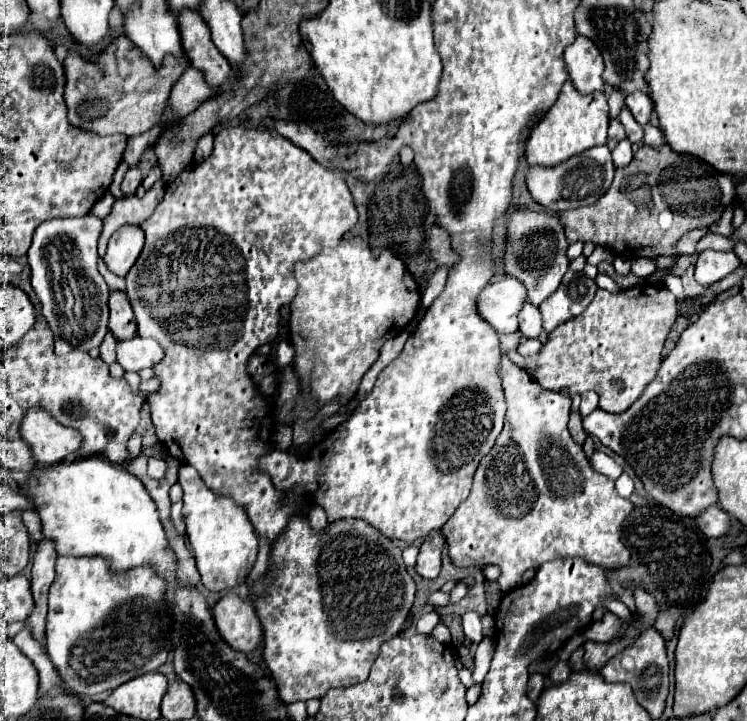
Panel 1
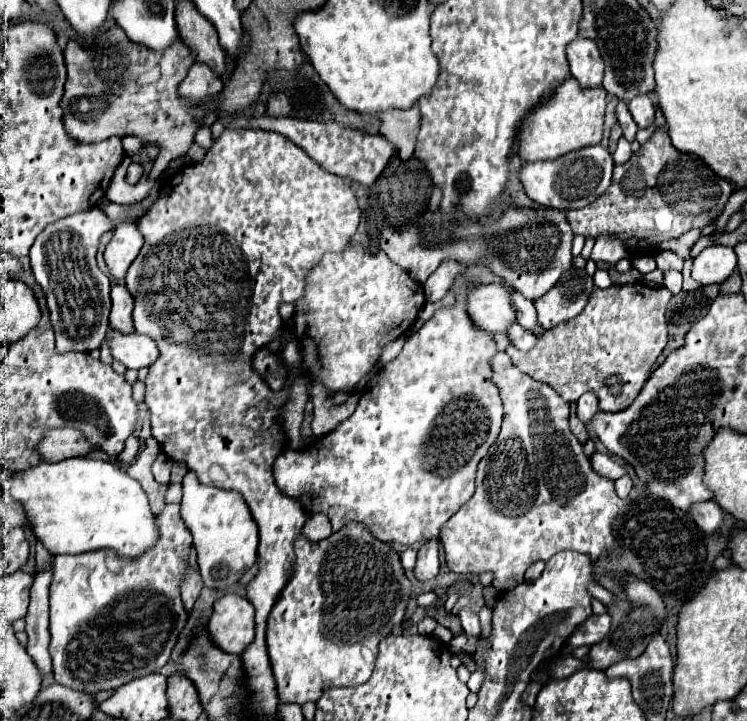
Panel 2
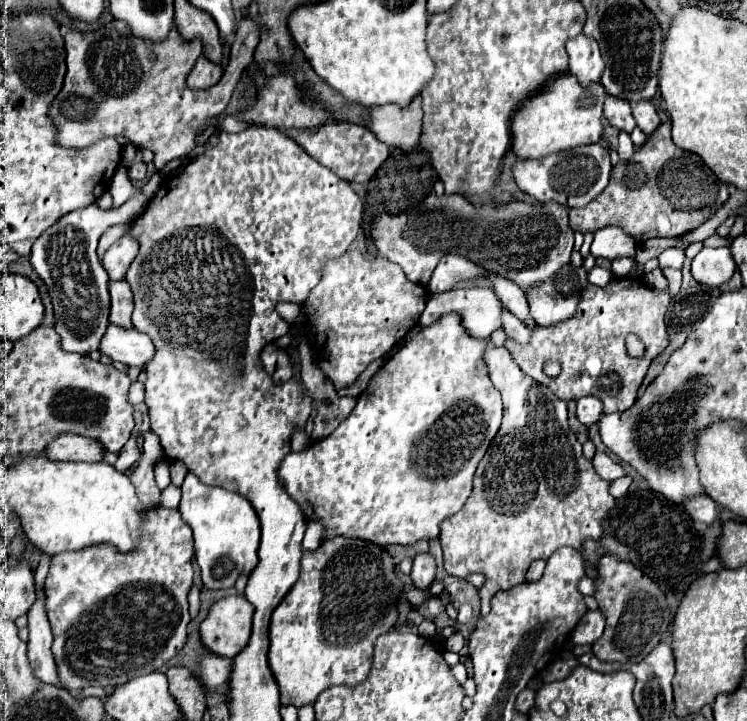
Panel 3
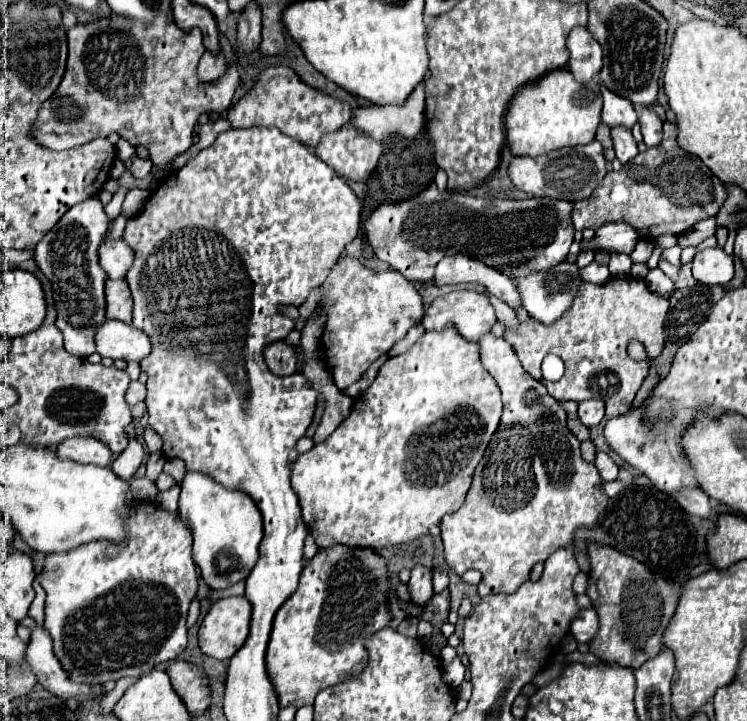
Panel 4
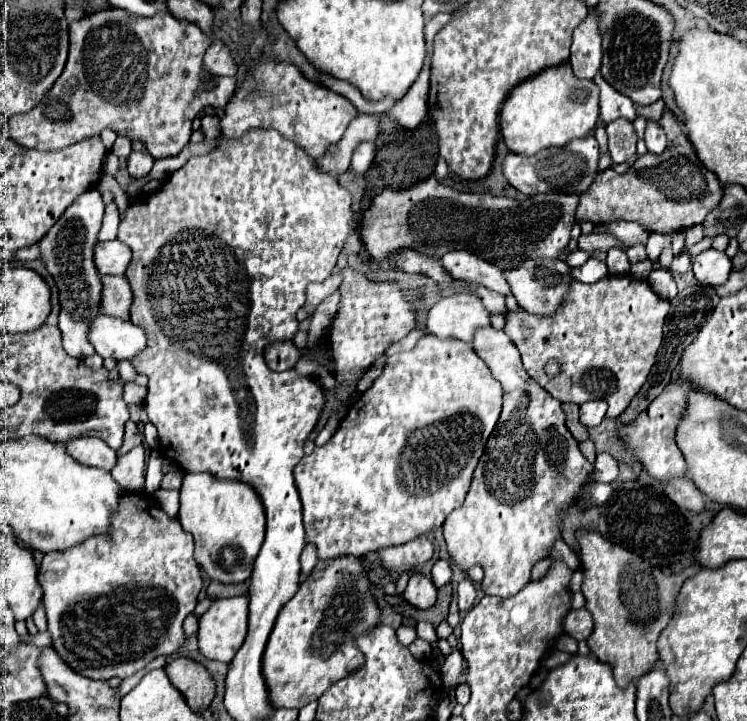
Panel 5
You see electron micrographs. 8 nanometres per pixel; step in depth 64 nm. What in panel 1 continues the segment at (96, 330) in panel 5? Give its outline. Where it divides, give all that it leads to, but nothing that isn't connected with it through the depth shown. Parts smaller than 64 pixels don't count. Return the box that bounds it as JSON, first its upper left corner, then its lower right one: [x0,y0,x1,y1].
[116,338,164,372]

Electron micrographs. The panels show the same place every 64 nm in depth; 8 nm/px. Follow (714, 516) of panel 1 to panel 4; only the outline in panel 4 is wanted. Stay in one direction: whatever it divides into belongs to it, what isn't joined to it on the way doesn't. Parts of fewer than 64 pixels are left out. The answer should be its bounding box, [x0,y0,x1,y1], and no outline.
[676,488,712,518]

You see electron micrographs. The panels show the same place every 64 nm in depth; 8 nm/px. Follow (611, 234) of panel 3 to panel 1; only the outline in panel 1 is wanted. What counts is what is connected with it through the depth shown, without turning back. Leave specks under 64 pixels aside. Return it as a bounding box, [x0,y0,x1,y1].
[588,246,614,266]

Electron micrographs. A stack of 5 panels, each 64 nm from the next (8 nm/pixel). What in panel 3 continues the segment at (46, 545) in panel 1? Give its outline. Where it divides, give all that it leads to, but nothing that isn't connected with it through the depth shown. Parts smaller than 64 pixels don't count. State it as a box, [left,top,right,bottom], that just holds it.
[28,586,60,686]

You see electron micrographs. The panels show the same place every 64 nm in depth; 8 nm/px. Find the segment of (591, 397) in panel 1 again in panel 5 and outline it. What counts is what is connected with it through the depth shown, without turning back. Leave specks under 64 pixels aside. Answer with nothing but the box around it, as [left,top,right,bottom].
[580,400,606,426]

